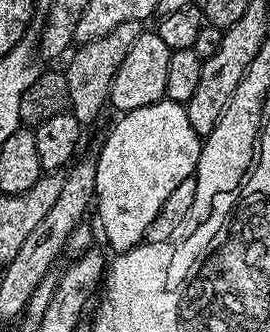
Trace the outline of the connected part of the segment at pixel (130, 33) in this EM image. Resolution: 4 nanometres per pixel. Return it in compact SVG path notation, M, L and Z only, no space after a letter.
M139 21L118 23L114 31L102 35L93 41L85 41L79 46L80 50L68 61L68 66L63 70L66 75L66 87L70 87L68 107L73 117L80 120L81 126L88 124L103 111L104 105L109 104L112 96L114 75L118 75L118 67L122 67L122 59L126 59L130 47L139 39L142 25Z

